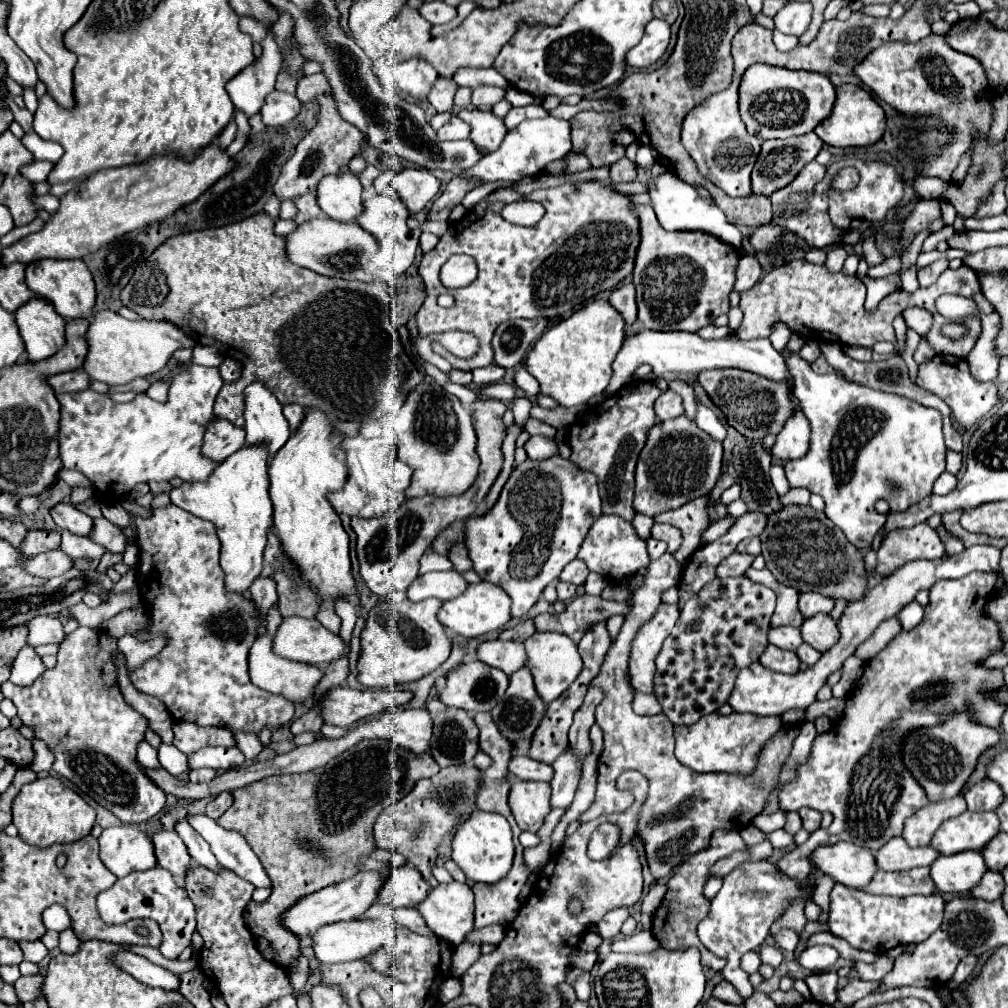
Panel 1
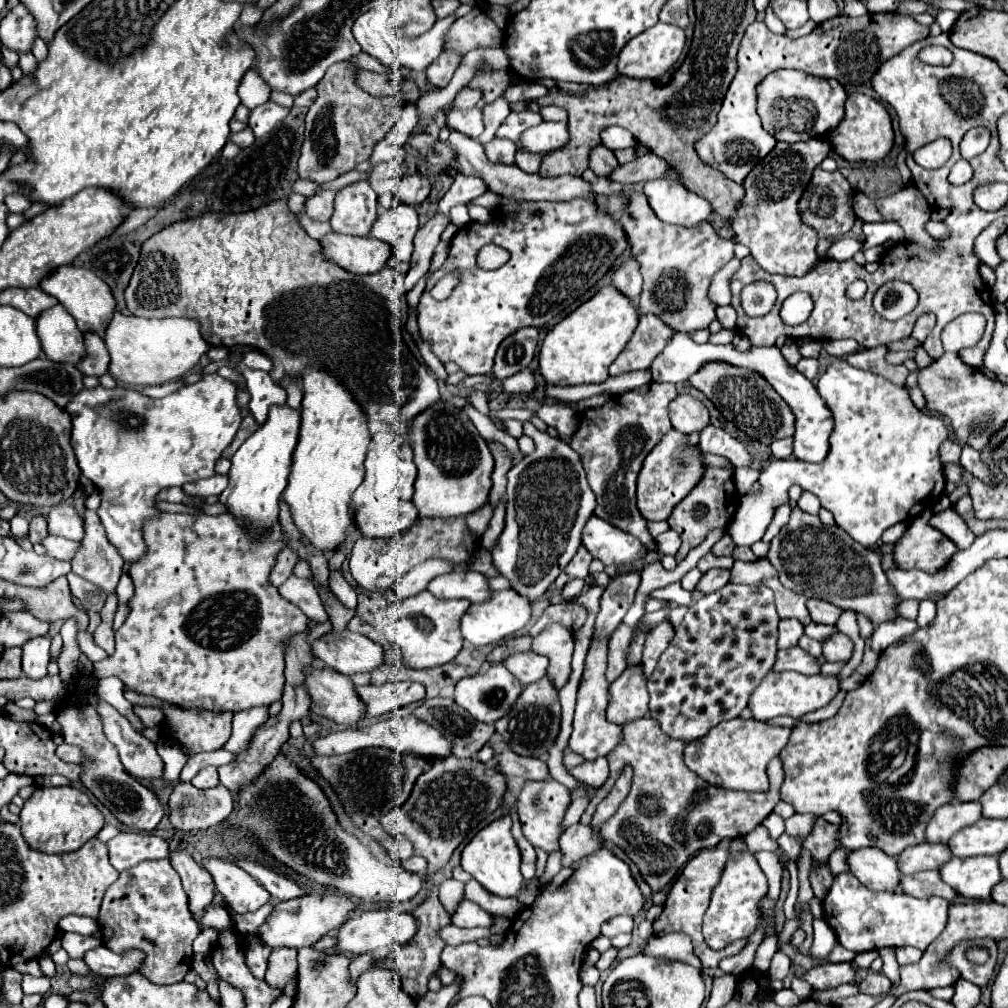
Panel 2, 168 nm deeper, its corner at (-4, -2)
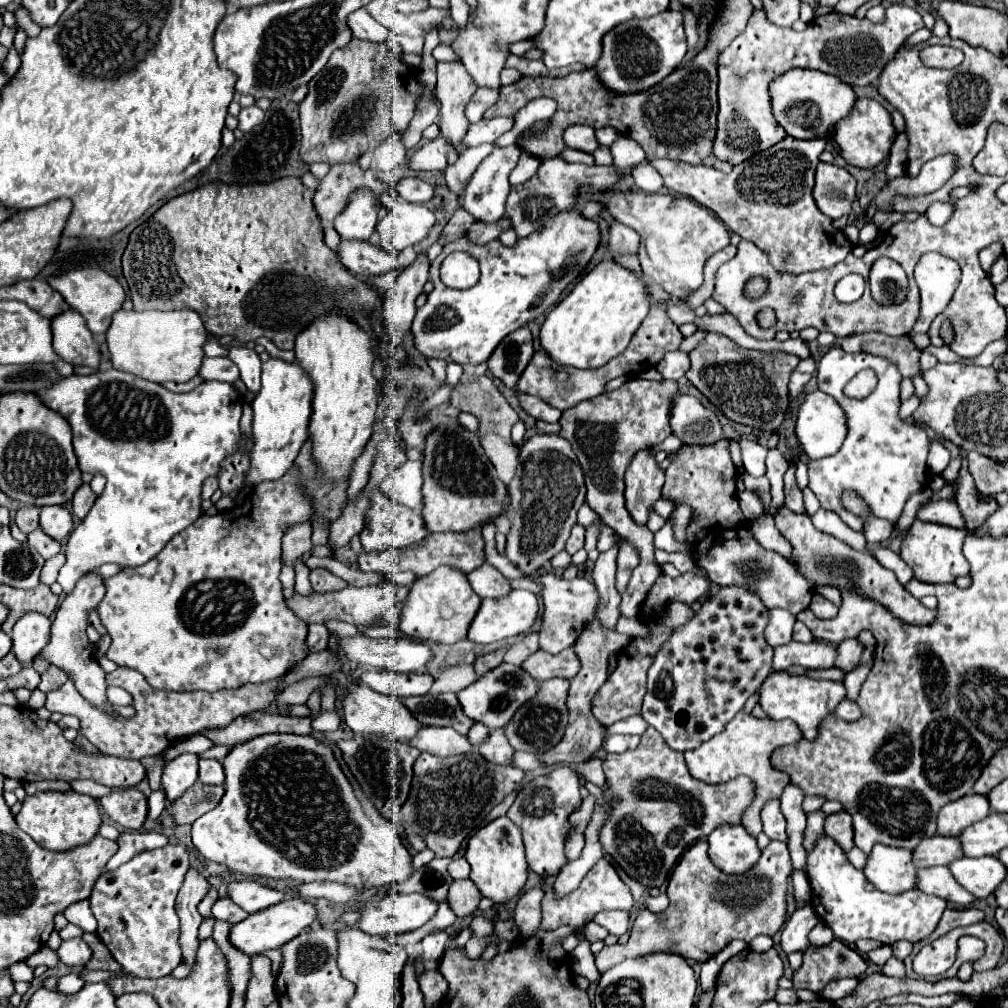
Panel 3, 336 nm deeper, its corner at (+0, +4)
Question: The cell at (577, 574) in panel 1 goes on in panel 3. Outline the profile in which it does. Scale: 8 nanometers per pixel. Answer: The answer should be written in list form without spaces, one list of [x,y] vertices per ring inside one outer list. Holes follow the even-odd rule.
[[[576,524],[574,528],[572,528],[572,532],[570,532],[570,538],[566,540],[566,550],[568,550],[568,554],[574,554],[576,550],[580,550],[582,546],[584,546],[584,528],[580,526],[580,524]]]

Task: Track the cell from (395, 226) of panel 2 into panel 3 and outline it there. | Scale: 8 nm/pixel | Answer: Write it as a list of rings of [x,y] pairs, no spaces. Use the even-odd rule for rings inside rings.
[[[404,200],[398,202],[394,210],[390,210],[376,226],[380,236],[380,246],[396,256],[406,246],[414,246],[422,242],[430,228],[434,226],[434,214],[422,204],[408,204]]]

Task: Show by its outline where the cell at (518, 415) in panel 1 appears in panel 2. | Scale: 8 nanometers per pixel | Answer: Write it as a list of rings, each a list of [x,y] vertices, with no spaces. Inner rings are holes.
[[[524,422],[524,434],[534,440],[536,450],[524,456],[508,472],[506,526],[496,546],[490,550],[490,554],[492,554],[492,564],[498,568],[498,572],[504,578],[508,578],[512,590],[534,602],[548,590],[548,586],[558,578],[558,574],[566,568],[566,564],[576,556],[582,544],[582,528],[588,522],[588,518],[594,514],[596,496],[588,484],[580,456],[566,442],[560,442],[560,438],[552,438],[548,432],[536,430],[532,422]]]

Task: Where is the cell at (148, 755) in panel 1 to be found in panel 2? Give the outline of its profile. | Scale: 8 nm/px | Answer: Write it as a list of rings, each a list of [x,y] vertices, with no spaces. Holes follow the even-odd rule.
[[[116,676],[102,678],[100,684],[98,684],[98,694],[100,694],[110,706],[114,706],[122,716],[126,716],[128,722],[132,724],[132,728],[134,728],[138,734],[142,734],[144,724],[142,724],[142,720],[136,716],[134,706],[124,698],[124,684],[122,684]]]

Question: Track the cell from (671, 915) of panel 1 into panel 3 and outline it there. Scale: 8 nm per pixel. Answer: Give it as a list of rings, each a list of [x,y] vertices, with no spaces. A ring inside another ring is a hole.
[[[698,840],[690,850],[684,852],[678,866],[672,872],[672,878],[668,882],[668,898],[670,906],[654,914],[650,910],[640,910],[640,914],[634,920],[630,940],[626,946],[604,946],[600,954],[596,954],[596,968],[600,972],[606,972],[614,964],[632,958],[632,956],[644,956],[654,952],[676,952],[688,960],[694,962],[706,962],[710,956],[714,956],[718,950],[722,950],[728,942],[740,938],[740,940],[754,940],[758,934],[774,936],[782,924],[786,922],[786,894],[788,894],[788,878],[792,876],[794,866],[790,860],[788,846],[784,842],[770,842],[764,850],[760,860],[754,864],[752,870],[746,874],[730,876],[720,872],[710,860],[708,860],[708,844],[706,840]]]

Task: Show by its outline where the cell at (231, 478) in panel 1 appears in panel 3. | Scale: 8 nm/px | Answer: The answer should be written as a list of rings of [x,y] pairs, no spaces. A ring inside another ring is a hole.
[[[270,358],[262,364],[262,388],[252,402],[254,408],[254,450],[250,454],[250,470],[246,482],[256,486],[264,480],[278,480],[294,464],[298,450],[308,438],[308,422],[312,416],[314,384],[298,360],[286,362]]]

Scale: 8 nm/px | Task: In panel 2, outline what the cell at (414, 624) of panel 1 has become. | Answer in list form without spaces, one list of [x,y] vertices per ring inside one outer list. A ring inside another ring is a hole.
[[[424,590],[416,596],[404,598],[398,604],[388,604],[384,610],[384,636],[400,648],[402,662],[412,670],[426,670],[448,664],[462,648],[460,618],[468,606],[470,602],[466,600],[440,600]]]

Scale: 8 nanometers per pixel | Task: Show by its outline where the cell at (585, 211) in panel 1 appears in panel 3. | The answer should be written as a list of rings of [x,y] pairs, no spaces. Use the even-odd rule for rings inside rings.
[[[572,210],[562,212],[556,220],[548,220],[540,232],[518,238],[514,248],[506,248],[500,240],[474,246],[466,238],[444,246],[430,266],[434,290],[428,302],[418,308],[412,322],[412,336],[418,352],[426,358],[442,358],[458,364],[486,362],[504,336],[554,308],[572,290],[572,284],[596,252],[598,242],[598,224],[586,220],[580,210]],[[450,252],[466,252],[478,260],[482,274],[476,286],[454,290],[442,284],[440,264]]]

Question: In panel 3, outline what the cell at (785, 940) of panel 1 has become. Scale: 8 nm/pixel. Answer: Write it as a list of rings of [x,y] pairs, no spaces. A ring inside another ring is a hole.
[[[806,906],[806,908],[798,908],[790,918],[788,922],[784,924],[784,930],[782,930],[782,950],[786,954],[792,954],[792,952],[804,952],[808,946],[810,946],[810,940],[808,940],[808,934],[810,930],[820,922],[818,914],[814,912],[812,906]]]

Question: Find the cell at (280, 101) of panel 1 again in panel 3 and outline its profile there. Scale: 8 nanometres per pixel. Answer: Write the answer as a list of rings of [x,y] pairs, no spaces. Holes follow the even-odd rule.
[[[248,106],[248,108],[242,108],[238,114],[238,128],[242,132],[250,132],[262,120],[264,120],[264,112],[258,106]]]

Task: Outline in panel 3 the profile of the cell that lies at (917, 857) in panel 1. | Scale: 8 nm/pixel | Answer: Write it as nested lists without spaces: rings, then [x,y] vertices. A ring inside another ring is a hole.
[[[936,834],[928,840],[922,840],[920,846],[914,850],[914,864],[918,868],[948,866],[960,858],[964,858],[960,840],[958,838],[946,838],[940,834]]]

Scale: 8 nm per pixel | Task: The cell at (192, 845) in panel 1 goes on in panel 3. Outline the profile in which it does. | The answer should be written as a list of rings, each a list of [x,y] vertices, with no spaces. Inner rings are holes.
[[[242,880],[242,882],[230,884],[228,892],[230,892],[230,898],[250,914],[270,908],[272,904],[278,904],[280,900],[284,900],[284,892],[266,888],[256,880]]]

